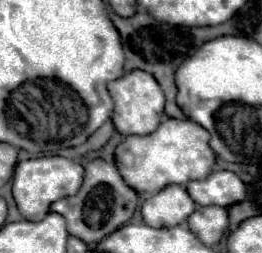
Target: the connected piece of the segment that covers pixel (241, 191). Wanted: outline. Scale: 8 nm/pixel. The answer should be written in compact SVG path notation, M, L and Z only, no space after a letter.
M213 170L205 180L189 182L187 192L199 206L215 204L227 208L245 200L245 184L229 170Z

